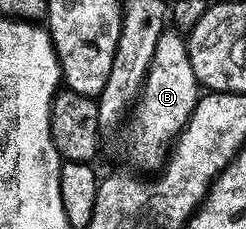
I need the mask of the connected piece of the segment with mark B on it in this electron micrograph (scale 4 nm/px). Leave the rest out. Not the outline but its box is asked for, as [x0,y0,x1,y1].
[127,29,201,170]

